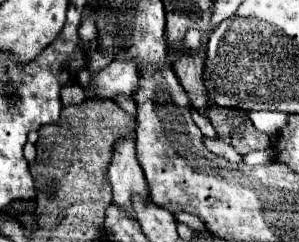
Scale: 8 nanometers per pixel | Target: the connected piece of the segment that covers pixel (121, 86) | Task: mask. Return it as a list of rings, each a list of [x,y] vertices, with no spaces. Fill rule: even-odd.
[[[112,61],[108,67],[100,69],[88,83],[88,97],[106,97],[112,99],[116,95],[132,95],[138,85],[140,73],[134,61]]]

